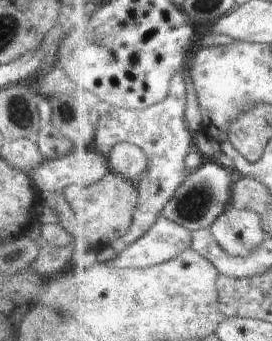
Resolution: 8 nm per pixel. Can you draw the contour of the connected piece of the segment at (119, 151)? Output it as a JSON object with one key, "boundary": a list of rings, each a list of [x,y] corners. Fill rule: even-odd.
{"boundary":[[[119,143],[113,147],[109,161],[113,172],[136,183],[149,171],[147,153],[133,143]]]}

